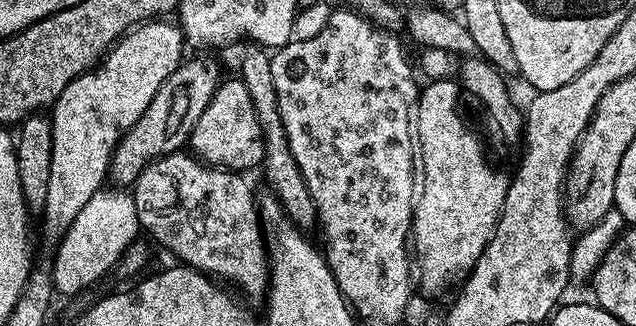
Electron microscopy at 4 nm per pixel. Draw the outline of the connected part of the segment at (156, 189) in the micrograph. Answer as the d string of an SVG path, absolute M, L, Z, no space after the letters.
M180 149L153 160L136 178L133 184L135 208L140 228L148 231L165 250L172 251L180 264L193 267L224 284L236 283L248 295L248 300L262 300L269 282L269 256L263 241L257 197L243 179L246 178L242 174L212 167Z

